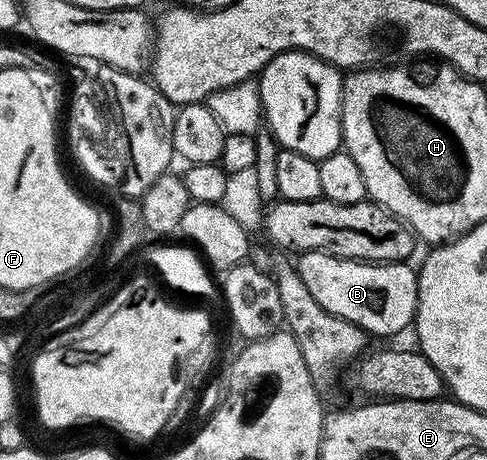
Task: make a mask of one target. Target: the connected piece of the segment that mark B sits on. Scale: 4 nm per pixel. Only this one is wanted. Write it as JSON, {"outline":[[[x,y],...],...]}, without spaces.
{"outline":[[[306,251],[295,260],[296,272],[302,277],[306,289],[310,289],[310,297],[326,309],[326,313],[334,313],[362,330],[369,336],[396,335],[413,326],[418,305],[418,275],[408,268],[407,262],[402,263],[369,263],[358,259],[340,259],[336,255],[328,255],[325,251]]]}

